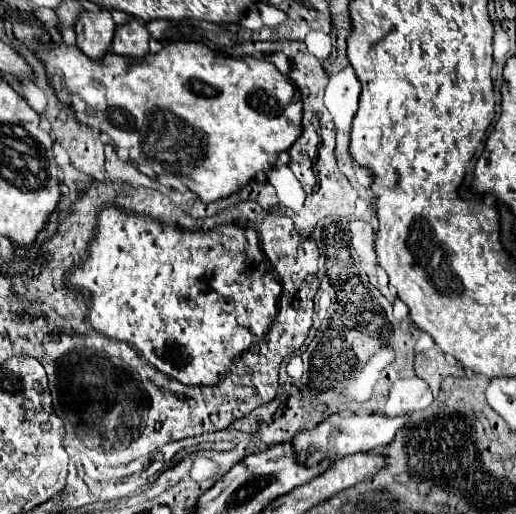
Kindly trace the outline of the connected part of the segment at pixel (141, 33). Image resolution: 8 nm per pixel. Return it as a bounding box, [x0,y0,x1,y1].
[111,19,149,57]

